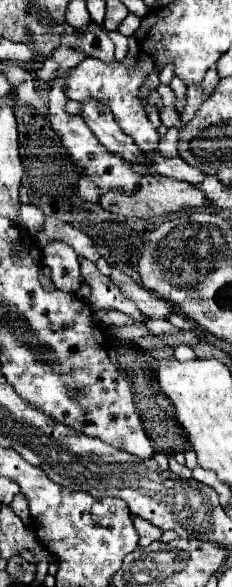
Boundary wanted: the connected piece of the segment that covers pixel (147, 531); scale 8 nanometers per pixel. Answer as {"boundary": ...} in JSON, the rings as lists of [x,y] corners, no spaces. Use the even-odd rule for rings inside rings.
{"boundary":[[[136,517],[136,519],[133,520],[133,524],[134,527],[136,527],[136,531],[138,531],[138,537],[140,537],[138,545],[140,545],[142,549],[146,549],[152,541],[160,541],[162,531],[160,531],[158,527],[152,527],[152,523],[148,523],[148,521],[144,521],[144,519]]]}

